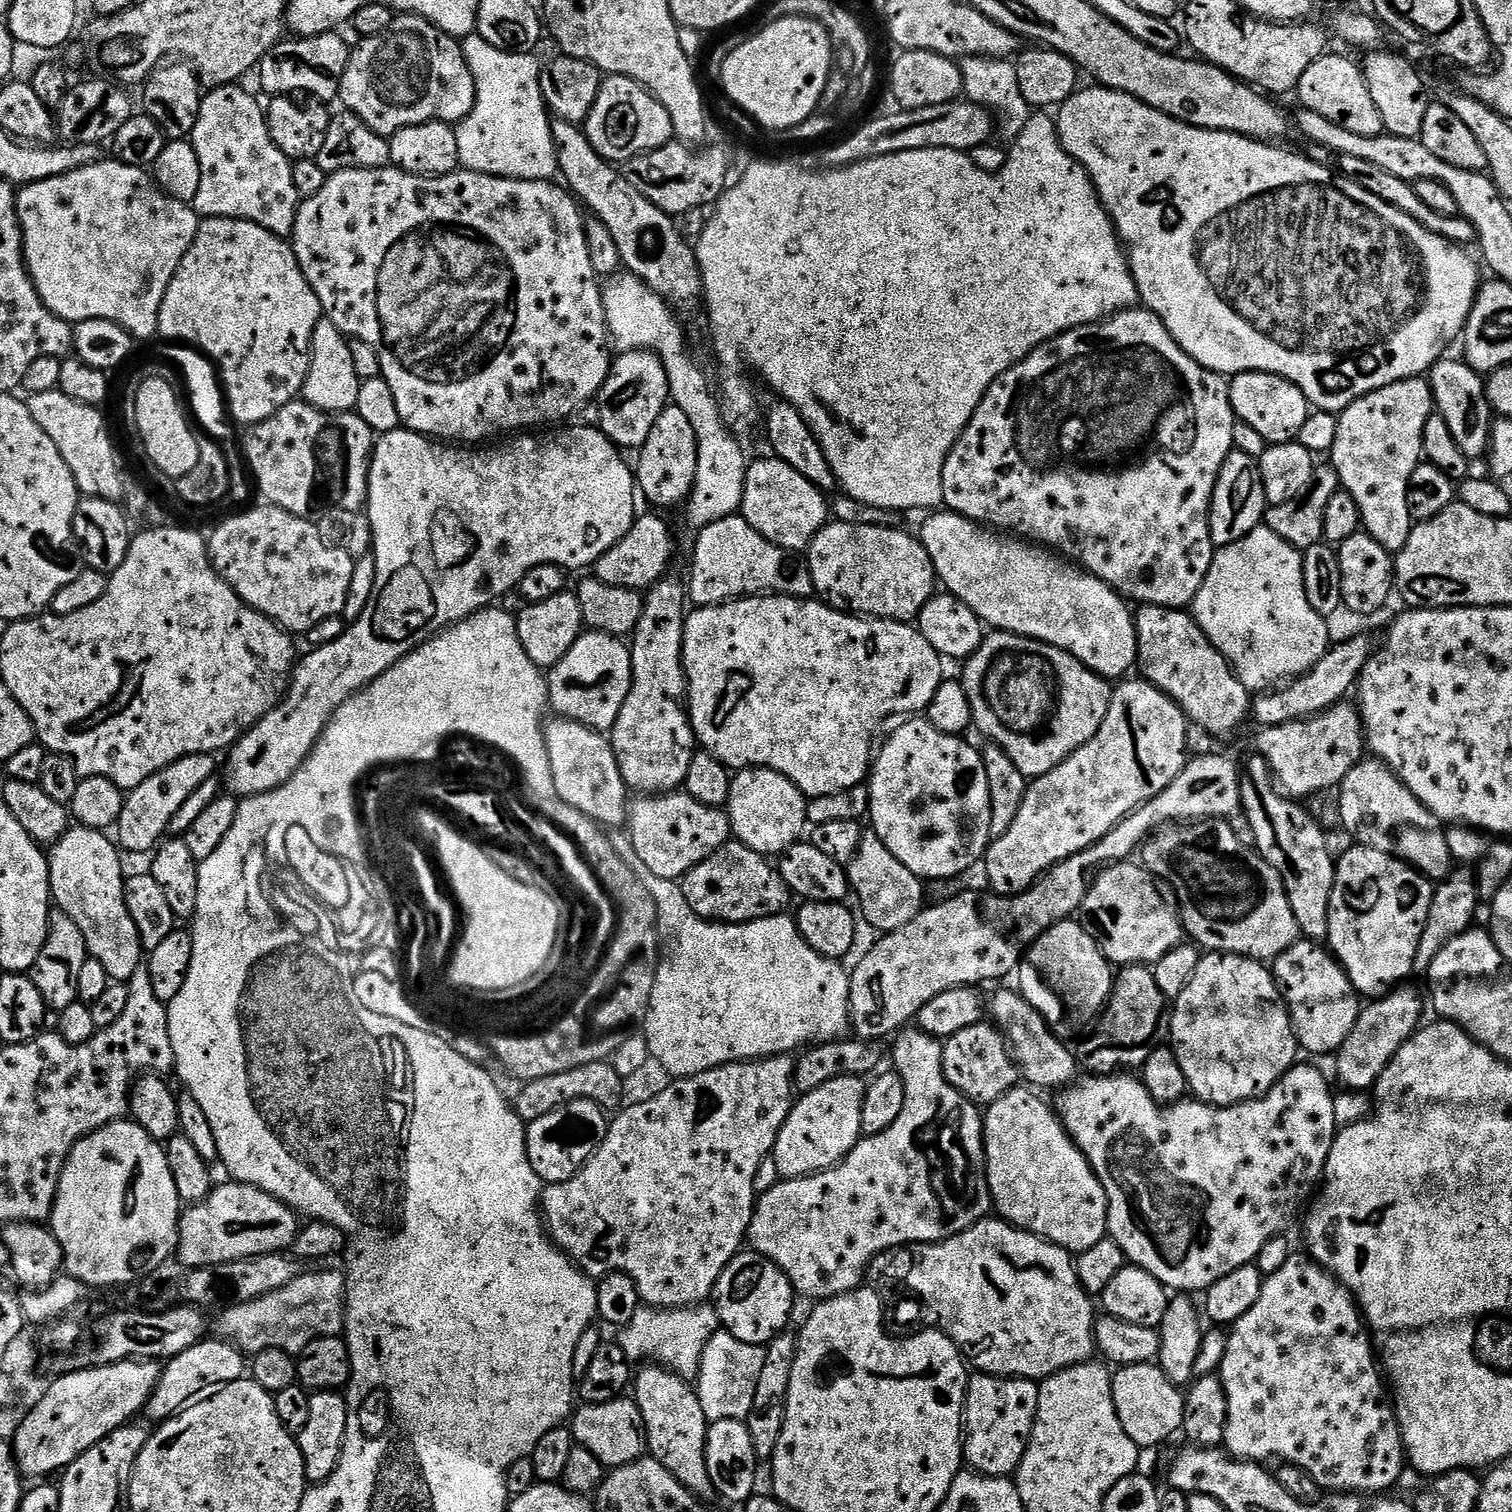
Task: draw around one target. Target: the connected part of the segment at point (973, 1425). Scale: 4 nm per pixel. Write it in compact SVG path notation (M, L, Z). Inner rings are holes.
M1011 1376L968 1377L968 1394L964 1398L962 1443L964 1460L969 1469L981 1476L1011 1477L1018 1470L1034 1430L1038 1410L1039 1383Z

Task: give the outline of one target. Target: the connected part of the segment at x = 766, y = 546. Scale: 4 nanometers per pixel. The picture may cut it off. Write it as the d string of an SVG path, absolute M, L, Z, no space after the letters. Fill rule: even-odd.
M735 514L724 517L721 521L711 522L710 525L697 531L694 538L696 538L696 549L692 552L692 573L689 574L688 580L686 579L686 596L691 603L693 600L693 605L711 606L746 596L765 594L808 598L815 593L814 578L810 574L807 559L801 553L778 546L762 534L758 534L758 530L754 530L754 526L750 526L744 516Z

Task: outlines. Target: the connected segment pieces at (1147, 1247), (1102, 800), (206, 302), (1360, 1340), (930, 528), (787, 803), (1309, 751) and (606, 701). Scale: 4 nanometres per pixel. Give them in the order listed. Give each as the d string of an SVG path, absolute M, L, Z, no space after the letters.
M1303 1062L1293 1064L1292 1069L1265 1096L1241 1104L1232 1104L1229 1108L1219 1108L1217 1104L1204 1104L1195 1098L1185 1098L1177 1104L1159 1104L1154 1098L1150 1098L1150 1090L1146 1090L1143 1082L1132 1074L1114 1076L1088 1074L1083 1078L1067 1085L1057 1095L1061 1096L1054 1100L1054 1111L1064 1124L1065 1132L1076 1143L1078 1150L1082 1150L1082 1154L1088 1159L1094 1174L1106 1190L1108 1236L1114 1242L1118 1242L1118 1246L1122 1246L1125 1261L1129 1265L1154 1274L1154 1278L1158 1278L1158 1282L1162 1282L1164 1287L1173 1293L1203 1293L1211 1284L1218 1282L1218 1278L1226 1278L1226 1274L1231 1274L1233 1270L1253 1263L1262 1246L1266 1246L1270 1238L1281 1235L1285 1231L1284 1227L1296 1215L1297 1217L1301 1215L1302 1209L1313 1199L1318 1185L1323 1181L1324 1167L1338 1131L1336 1122L1338 1100L1336 1104L1331 1090L1328 1089L1327 1078L1312 1064Z
M1132 679L1115 685L1110 710L1098 734L1054 770L1035 777L1010 830L989 843L982 865L988 875L987 887L995 895L1016 896L1026 891L1054 865L1098 842L1116 823L1145 800L1162 794L1182 774L1190 759L1188 717L1150 681Z
M210 218L209 220L201 219L198 234L194 238L190 250L186 250L178 270L174 270L174 278L170 278L170 286L162 298L162 306L158 310L158 333L161 337L165 336L168 340L174 340L170 342L191 346L206 357L213 354L217 360L223 361L229 386L224 392L227 411L238 423L244 424L243 426L251 426L261 424L266 418L278 414L278 410L282 410L282 406L293 403L303 393L312 350L312 335L321 318L318 294L314 294L314 290L310 290L310 282L306 282L306 278L298 266L298 258L294 254L291 243L285 237L275 236L273 232L254 222L235 220L234 218Z
M1293 1254L1282 1265L1282 1270L1264 1278L1262 1294L1258 1294L1258 1302L1242 1314L1236 1323L1231 1325L1228 1345L1224 1348L1224 1357L1220 1360L1218 1375L1226 1390L1226 1434L1222 1445L1229 1456L1236 1460L1251 1460L1253 1462L1268 1462L1276 1460L1285 1464L1293 1464L1303 1470L1307 1476L1322 1490L1332 1494L1384 1494L1388 1487L1403 1474L1406 1469L1406 1453L1400 1427L1396 1421L1396 1410L1386 1387L1385 1377L1374 1351L1372 1337L1365 1325L1360 1307L1352 1293L1336 1279L1333 1273L1320 1267L1307 1254Z
M936 510L929 516L918 539L934 562L939 583L966 602L985 625L1066 650L1109 682L1127 677L1137 667L1133 609L1097 576L1065 562L1047 547L1001 534L956 512Z
M745 768L732 777L730 798L726 805L728 821L732 823L732 836L750 850L761 852L769 858L779 857L780 853L797 843L809 827L808 800L782 774L769 768Z
M1341 702L1335 704L1333 708L1327 708L1324 712L1319 712L1317 716L1307 716L1301 720L1295 720L1294 722L1286 722L1285 724L1279 724L1278 726L1264 726L1259 729L1260 733L1256 736L1256 749L1254 749L1255 755L1260 756L1268 764L1268 769L1272 771L1275 783L1278 785L1281 793L1287 796L1290 800L1297 802L1307 801L1307 796L1316 796L1319 792L1328 792L1331 790L1339 789L1340 783L1346 778L1346 774L1350 774L1350 770L1354 770L1354 766L1359 764L1361 760L1366 756L1366 745L1364 742L1364 724L1360 721L1360 710L1355 703L1348 704L1349 702Z
M585 631L570 646L566 658L547 673L548 702L557 717L573 720L595 732L611 733L618 710L632 685L632 649L621 637Z

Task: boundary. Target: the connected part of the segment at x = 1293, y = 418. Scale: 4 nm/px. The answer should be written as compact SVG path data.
M1238 372L1231 377L1228 397L1236 419L1254 426L1269 445L1290 444L1299 437L1310 411L1308 399L1286 378L1269 372Z

